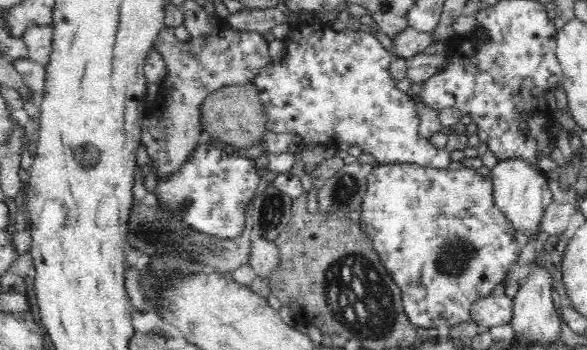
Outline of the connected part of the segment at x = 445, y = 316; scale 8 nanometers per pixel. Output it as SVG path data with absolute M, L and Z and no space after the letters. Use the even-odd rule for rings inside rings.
M456 161L447 169L418 166L416 163L377 165L369 176L362 201L360 224L374 240L386 270L402 288L402 303L415 327L452 327L471 319L472 304L501 290L510 268L520 255L516 228L494 199L491 175Z

